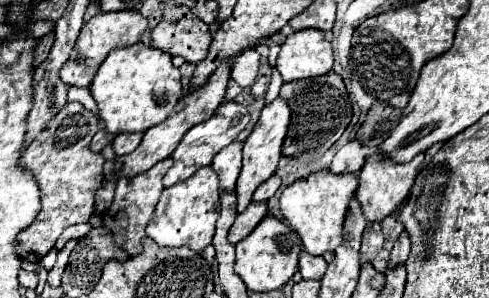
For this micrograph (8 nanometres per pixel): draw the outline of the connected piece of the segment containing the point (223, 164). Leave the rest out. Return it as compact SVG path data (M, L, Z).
M233 143L229 145L229 149L223 149L211 163L215 173L219 175L221 189L229 193L235 191L235 183L241 171L241 149L243 149L243 143Z

